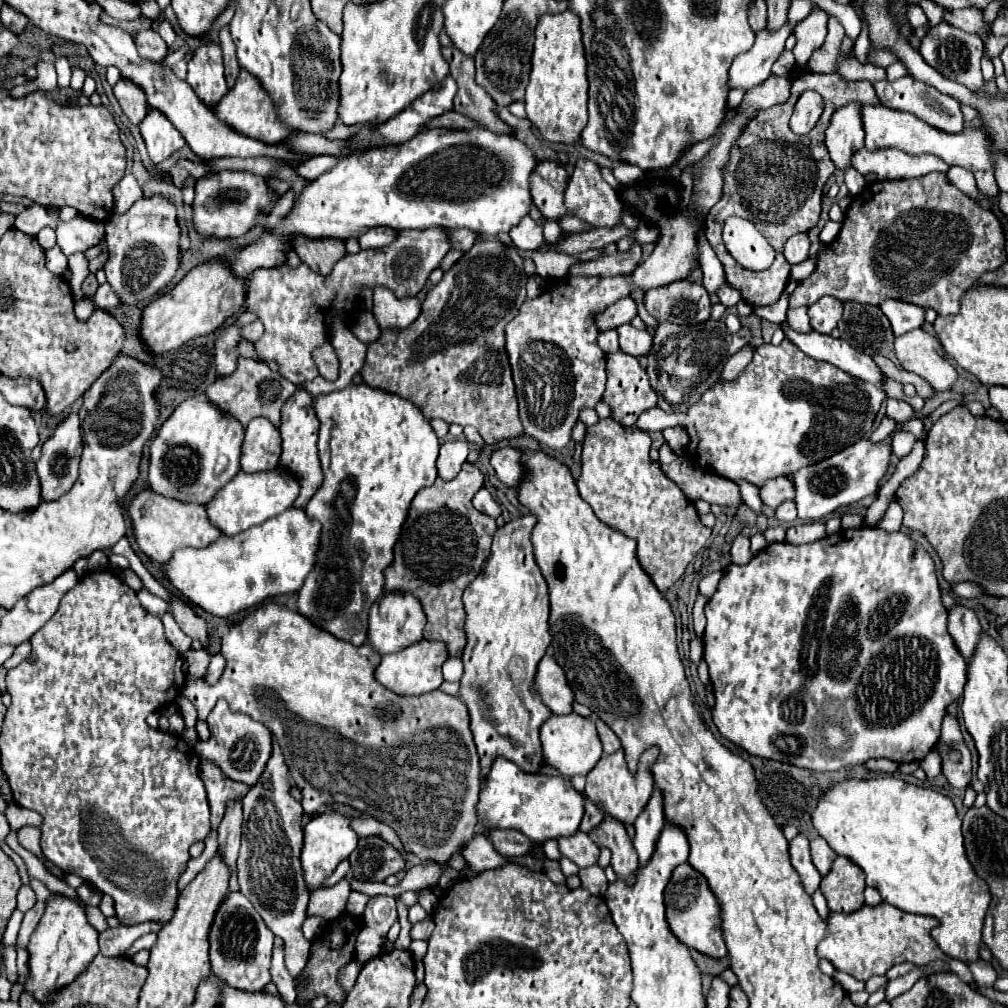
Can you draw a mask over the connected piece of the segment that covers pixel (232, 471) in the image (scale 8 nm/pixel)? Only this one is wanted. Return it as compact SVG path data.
M194 395L180 403L174 413L164 421L158 435L154 437L150 445L150 487L164 495L174 497L184 503L202 503L206 505L218 489L222 489L238 471L240 471L240 449L244 441L244 427L230 415L228 411L222 411L216 403L210 403L204 395Z

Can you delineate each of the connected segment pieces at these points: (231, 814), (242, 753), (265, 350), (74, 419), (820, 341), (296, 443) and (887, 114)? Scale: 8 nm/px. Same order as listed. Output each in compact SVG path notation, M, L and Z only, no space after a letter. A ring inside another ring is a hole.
M230 801L226 807L226 815L218 827L218 851L222 861L230 867L229 890L238 891L238 877L236 877L236 859L240 849L240 827L242 827L242 803Z
M218 699L216 707L208 715L208 727L212 731L208 743L198 745L198 753L202 759L212 759L224 775L228 775L234 781L242 781L246 785L254 785L258 781L258 775L262 775L270 751L272 751L272 733L252 717L244 713L230 711L226 699Z
M444 229L398 231L394 243L382 251L362 249L360 253L344 255L330 275L318 275L316 271L310 271L306 263L300 263L298 267L282 263L278 267L254 271L246 293L246 307L264 325L262 337L254 343L258 357L274 361L280 367L280 375L296 385L312 381L319 375L317 370L310 370L312 351L322 343L330 343L330 331L336 319L348 321L344 311L338 311L338 305L360 307L362 287L386 287L396 297L414 297L448 251L450 243Z
M72 411L52 429L52 435L42 445L42 457L36 461L36 471L40 477L44 501L60 499L66 491L70 491L70 487L74 487L74 481L78 481L78 465L80 465L82 449L84 449L84 443L82 443L80 419L78 419L78 413Z
M784 325L782 329L786 333L786 339L790 339L796 347L800 347L806 355L820 361L828 361L862 381L874 383L876 387L884 385L882 369L878 369L878 365L864 353L854 351L854 347L850 347L844 339L834 339L830 335L822 335L816 331L804 335L804 333L796 333L794 329L786 329Z
M298 387L296 393L284 403L282 407L282 425L280 425L280 435L282 435L282 455L280 455L280 465L286 467L288 471L294 471L300 479L300 495L294 503L294 507L304 507L310 497L318 491L322 485L322 469L318 461L318 449L316 449L316 439L318 439L318 417L312 407L312 395L304 389Z
M864 105L862 121L864 121L864 131L866 131L866 149L868 151L896 147L908 155L930 153L930 155L940 157L948 165L968 167L974 173L980 191L984 195L988 195L994 201L994 205L998 205L996 193L994 193L994 155L998 155L998 149L994 147L994 141L990 139L990 135L986 135L984 127L966 127L962 133L944 133L944 131L930 127L916 115L910 115L904 111L894 111L894 109L882 107L882 105L876 105L876 107Z

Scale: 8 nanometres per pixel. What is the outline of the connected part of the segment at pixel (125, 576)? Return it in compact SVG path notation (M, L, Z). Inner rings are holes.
M130 567L122 571L122 581L124 581L130 589L134 589L134 591L140 591L140 589L142 589L142 581L140 581L140 577L138 577Z

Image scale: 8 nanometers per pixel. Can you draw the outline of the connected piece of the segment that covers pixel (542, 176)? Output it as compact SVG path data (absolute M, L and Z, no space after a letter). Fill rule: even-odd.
M550 159L538 161L534 171L530 173L530 191L532 199L542 211L544 217L556 221L558 217L566 215L564 209L564 189L568 185L566 169Z

